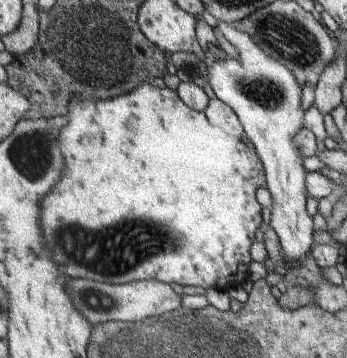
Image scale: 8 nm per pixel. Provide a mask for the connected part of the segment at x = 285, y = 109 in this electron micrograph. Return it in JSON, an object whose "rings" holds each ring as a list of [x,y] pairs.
{"rings":[[[225,21],[219,23],[217,28],[238,51],[238,57],[228,56],[220,48],[210,45],[209,50],[215,58],[205,58],[210,72],[208,90],[238,114],[248,142],[260,156],[265,167],[266,188],[273,198],[271,225],[279,238],[288,265],[300,268],[315,246],[312,236],[314,220],[307,208],[308,172],[304,168],[304,156],[294,142],[296,134],[304,126],[303,88],[298,84],[294,72],[282,62],[270,58],[251,34]]]}

